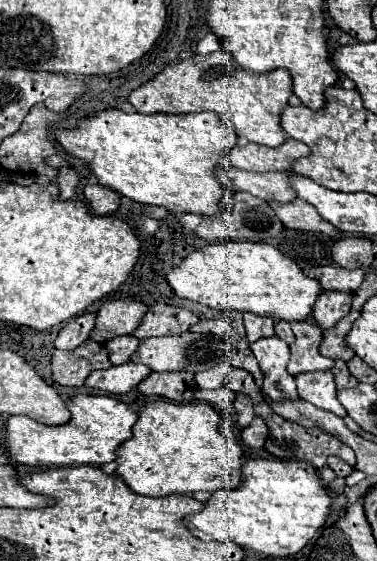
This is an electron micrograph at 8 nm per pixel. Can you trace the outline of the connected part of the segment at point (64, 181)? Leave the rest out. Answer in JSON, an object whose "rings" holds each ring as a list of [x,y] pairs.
{"rings":[[[60,167],[58,177],[56,177],[56,185],[60,189],[60,199],[70,199],[74,195],[76,185],[78,185],[78,175],[70,167]]]}

